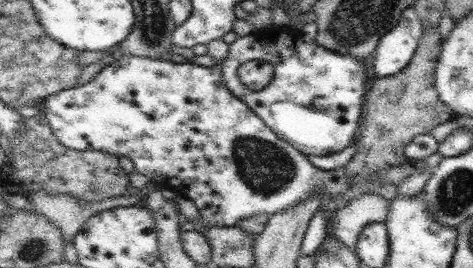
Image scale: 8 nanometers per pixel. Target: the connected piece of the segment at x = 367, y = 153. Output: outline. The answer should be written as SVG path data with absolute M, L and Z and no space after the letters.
M438 27L423 30L415 55L407 67L391 76L376 77L371 90L364 99L361 129L355 141L359 142L356 153L345 167L355 182L340 196L338 206L343 207L349 199L361 197L363 193L375 192L387 200L397 197L397 186L391 182L379 182L383 169L403 163L405 145L417 134L427 134L431 129L457 117L455 111L438 96L435 87L435 65L439 60L442 45Z

